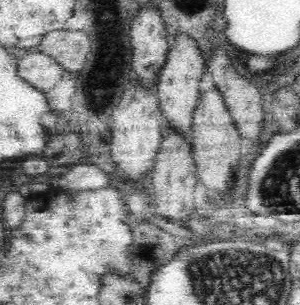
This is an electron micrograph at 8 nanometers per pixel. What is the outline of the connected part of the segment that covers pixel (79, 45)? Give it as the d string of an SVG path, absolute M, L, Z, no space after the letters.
M62 28L44 34L34 50L51 56L60 69L74 75L82 70L90 45L89 36L84 30L70 32Z

